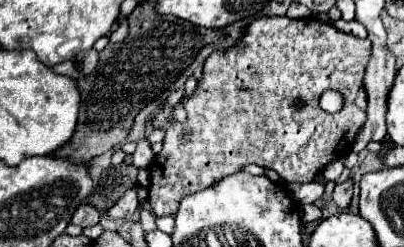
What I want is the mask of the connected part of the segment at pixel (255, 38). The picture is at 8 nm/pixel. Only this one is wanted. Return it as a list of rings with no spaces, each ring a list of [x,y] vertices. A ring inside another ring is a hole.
[[[262,17],[252,21],[238,47],[224,53],[216,51],[206,59],[202,81],[194,95],[184,101],[188,113],[186,123],[170,123],[170,109],[156,115],[152,125],[166,129],[166,137],[162,153],[148,165],[152,175],[148,203],[154,209],[154,215],[176,215],[178,205],[186,195],[214,185],[248,163],[270,167],[288,183],[310,183],[330,161],[350,153],[362,123],[366,123],[366,89],[362,87],[362,79],[368,61],[370,39],[356,39],[340,33],[334,25],[318,19]],[[328,89],[344,95],[344,109],[336,115],[328,115],[318,105],[320,95]],[[298,97],[306,101],[302,109],[292,107],[292,101]]]

